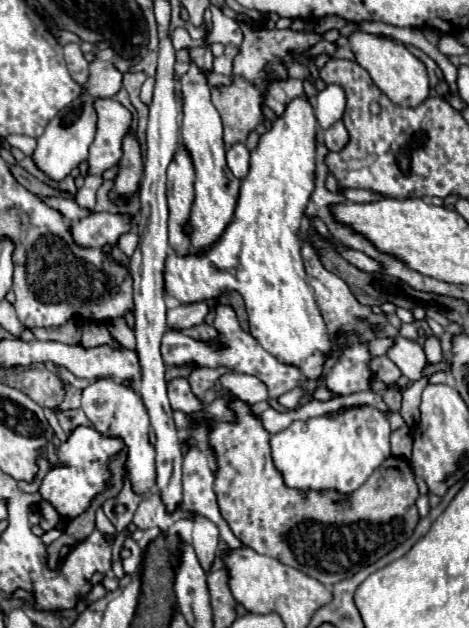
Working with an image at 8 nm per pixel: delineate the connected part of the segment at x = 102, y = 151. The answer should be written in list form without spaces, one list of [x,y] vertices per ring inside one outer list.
[[[98,99],[96,101],[96,113],[98,113],[98,131],[96,131],[94,143],[90,147],[90,155],[86,159],[88,173],[84,175],[84,187],[76,193],[76,203],[86,207],[86,209],[94,209],[96,191],[102,185],[102,173],[106,169],[114,167],[120,161],[120,157],[122,157],[122,141],[132,129],[132,113],[122,103],[118,103],[116,99]]]

